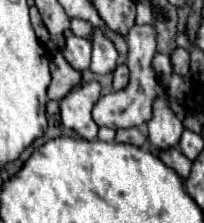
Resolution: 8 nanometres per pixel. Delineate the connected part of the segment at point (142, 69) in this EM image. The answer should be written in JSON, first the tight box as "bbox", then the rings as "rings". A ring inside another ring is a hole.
{"bbox":[94,24,158,128],"rings":[[[152,24],[146,26],[132,26],[126,34],[126,42],[128,42],[128,58],[126,64],[130,68],[130,82],[124,90],[118,92],[110,92],[106,96],[102,96],[94,110],[94,122],[98,126],[106,126],[106,128],[132,128],[132,126],[142,126],[148,122],[148,118],[152,118],[152,102],[158,94],[158,82],[156,82],[156,72],[152,68],[152,58],[156,54],[156,30]]]}

